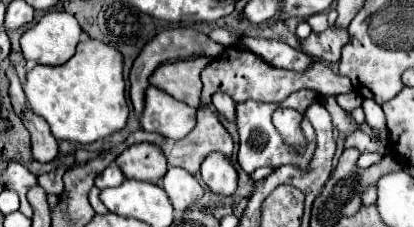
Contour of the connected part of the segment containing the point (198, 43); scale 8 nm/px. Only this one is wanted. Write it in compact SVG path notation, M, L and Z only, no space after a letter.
M172 28L172 30L162 30L160 34L154 36L154 40L150 40L144 50L138 54L138 58L134 60L134 66L130 70L130 100L134 106L136 116L142 114L144 110L144 92L148 88L148 78L152 76L152 72L168 62L168 60L182 60L182 58L190 58L190 56L208 56L208 58L216 58L220 52L224 50L224 46L212 42L206 34L194 30L194 28Z

